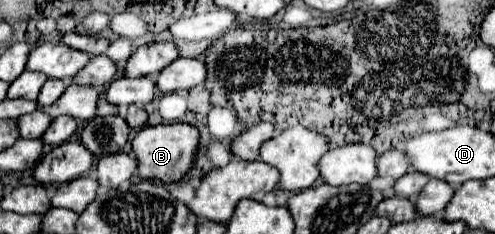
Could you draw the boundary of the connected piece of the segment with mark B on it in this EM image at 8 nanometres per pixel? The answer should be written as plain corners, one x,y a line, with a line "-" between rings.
159,124
145,126
133,140
133,152
139,162
139,178
157,178
165,184
179,182
195,162
195,154
199,150
199,130
191,124

